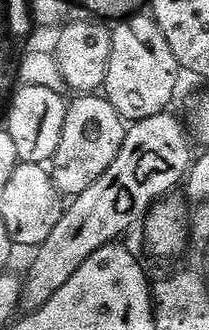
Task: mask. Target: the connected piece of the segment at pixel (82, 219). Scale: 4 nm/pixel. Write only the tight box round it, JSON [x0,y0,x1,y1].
[21,113,193,313]

